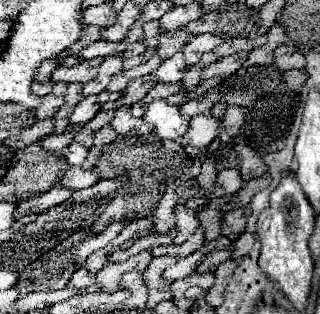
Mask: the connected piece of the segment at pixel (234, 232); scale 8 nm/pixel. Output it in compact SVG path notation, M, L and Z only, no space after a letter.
M235 209L235 211L229 211L225 215L225 223L223 223L223 233L235 241L243 231L245 231L245 225L247 225L247 211L245 209Z

